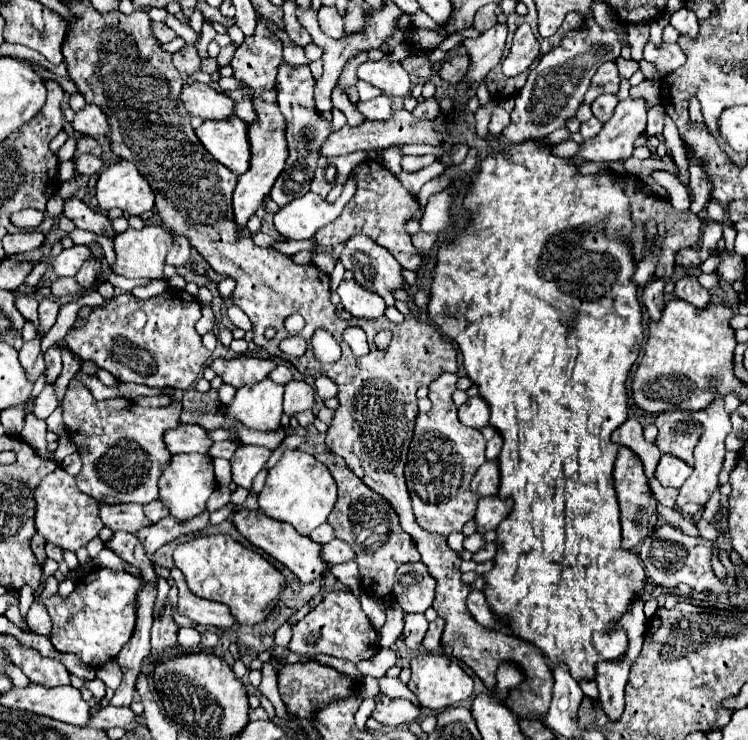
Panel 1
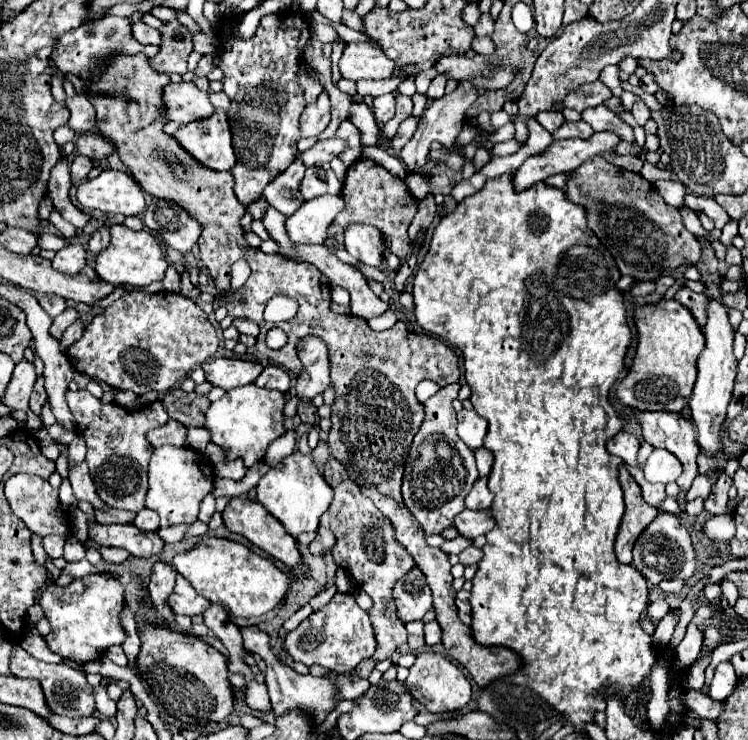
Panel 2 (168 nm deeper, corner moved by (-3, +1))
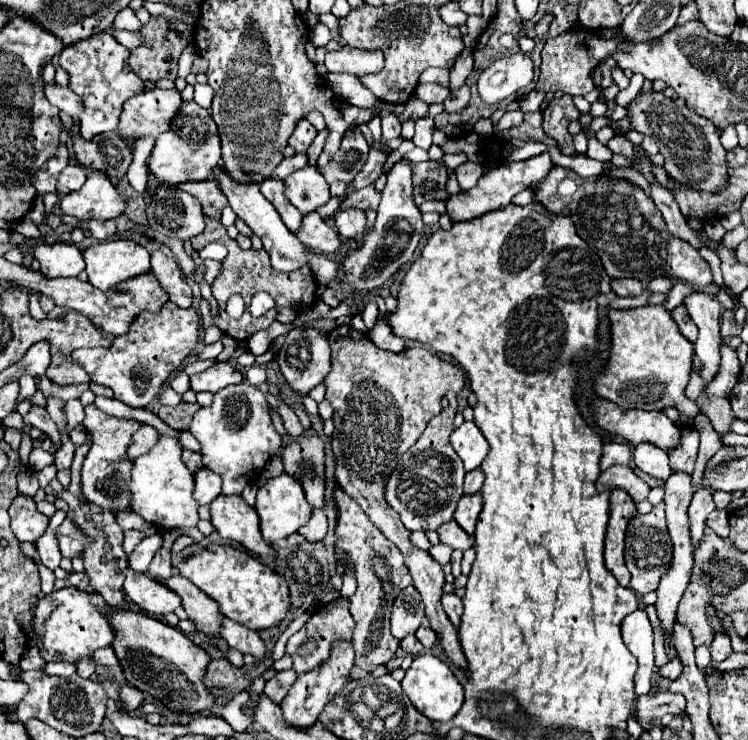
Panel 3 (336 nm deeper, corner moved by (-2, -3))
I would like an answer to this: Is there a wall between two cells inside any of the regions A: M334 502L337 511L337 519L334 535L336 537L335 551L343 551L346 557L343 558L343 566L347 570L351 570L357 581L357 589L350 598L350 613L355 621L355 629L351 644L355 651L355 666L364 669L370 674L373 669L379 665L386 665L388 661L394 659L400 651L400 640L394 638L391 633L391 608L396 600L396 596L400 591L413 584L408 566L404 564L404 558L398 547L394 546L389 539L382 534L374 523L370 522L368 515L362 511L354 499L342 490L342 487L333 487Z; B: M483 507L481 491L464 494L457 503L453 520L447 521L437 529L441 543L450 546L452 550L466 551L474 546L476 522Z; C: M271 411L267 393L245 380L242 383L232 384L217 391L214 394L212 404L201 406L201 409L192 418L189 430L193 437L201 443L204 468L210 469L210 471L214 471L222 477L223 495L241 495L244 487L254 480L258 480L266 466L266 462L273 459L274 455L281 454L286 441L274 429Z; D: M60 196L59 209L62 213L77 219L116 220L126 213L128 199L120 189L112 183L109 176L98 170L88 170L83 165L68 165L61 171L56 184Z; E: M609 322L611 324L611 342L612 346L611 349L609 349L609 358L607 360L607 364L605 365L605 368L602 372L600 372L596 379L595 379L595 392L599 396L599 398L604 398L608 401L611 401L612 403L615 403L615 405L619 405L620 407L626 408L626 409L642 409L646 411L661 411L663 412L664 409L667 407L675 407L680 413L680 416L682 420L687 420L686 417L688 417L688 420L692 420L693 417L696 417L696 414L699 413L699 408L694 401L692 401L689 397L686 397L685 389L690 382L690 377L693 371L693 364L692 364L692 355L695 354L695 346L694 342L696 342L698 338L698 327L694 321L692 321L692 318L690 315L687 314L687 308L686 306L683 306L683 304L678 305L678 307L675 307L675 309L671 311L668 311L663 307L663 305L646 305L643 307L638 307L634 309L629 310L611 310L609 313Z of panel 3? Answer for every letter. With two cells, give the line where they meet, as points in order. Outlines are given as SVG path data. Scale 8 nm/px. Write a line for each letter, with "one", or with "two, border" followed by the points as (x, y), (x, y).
A: one
B: two, border (452, 520), (462, 528), (472, 534)
C: one
D: two, border (88, 170), (85, 180), (79, 188), (60, 197)
E: two, border (671, 312), (671, 317), (676, 323), (678, 330), (693, 343)

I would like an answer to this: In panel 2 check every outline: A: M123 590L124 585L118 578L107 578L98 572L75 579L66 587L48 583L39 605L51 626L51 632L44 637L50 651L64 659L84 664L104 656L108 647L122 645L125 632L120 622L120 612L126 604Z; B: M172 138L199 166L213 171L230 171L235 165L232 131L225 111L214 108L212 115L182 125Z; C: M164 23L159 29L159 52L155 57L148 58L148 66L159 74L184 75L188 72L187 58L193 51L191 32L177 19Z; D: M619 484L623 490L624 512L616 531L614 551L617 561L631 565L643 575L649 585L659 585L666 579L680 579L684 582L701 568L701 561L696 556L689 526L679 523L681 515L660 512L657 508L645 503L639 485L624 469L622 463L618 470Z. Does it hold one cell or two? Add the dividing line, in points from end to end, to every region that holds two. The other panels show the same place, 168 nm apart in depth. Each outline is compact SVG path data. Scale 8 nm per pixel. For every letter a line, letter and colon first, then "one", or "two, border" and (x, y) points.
A: one
B: one
C: one
D: two, border (659, 511), (636, 537), (631, 550), (632, 563)

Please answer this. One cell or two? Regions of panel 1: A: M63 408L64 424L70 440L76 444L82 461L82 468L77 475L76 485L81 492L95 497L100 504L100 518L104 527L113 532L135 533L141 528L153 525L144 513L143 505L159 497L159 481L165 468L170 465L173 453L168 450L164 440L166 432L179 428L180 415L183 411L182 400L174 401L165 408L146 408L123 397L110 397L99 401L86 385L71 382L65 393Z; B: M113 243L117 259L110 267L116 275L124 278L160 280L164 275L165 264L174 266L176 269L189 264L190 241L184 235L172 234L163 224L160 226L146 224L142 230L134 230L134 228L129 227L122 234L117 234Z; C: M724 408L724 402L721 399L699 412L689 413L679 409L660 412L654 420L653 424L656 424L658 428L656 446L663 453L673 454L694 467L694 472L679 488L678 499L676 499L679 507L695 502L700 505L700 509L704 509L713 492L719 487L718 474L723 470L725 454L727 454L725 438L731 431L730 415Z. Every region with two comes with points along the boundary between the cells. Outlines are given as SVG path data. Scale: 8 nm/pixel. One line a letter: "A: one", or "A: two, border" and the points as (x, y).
A: two, border (99, 502), (121, 503), (131, 501), (142, 505)
B: two, border (172, 234), (173, 243), (165, 255), (165, 263)
C: two, border (692, 413), (691, 416), (702, 427), (699, 441), (693, 451), (694, 464)

